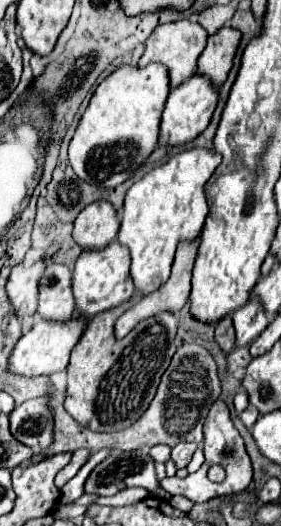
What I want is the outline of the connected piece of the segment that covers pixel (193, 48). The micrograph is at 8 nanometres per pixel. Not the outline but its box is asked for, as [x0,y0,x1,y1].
[138,19,208,89]

